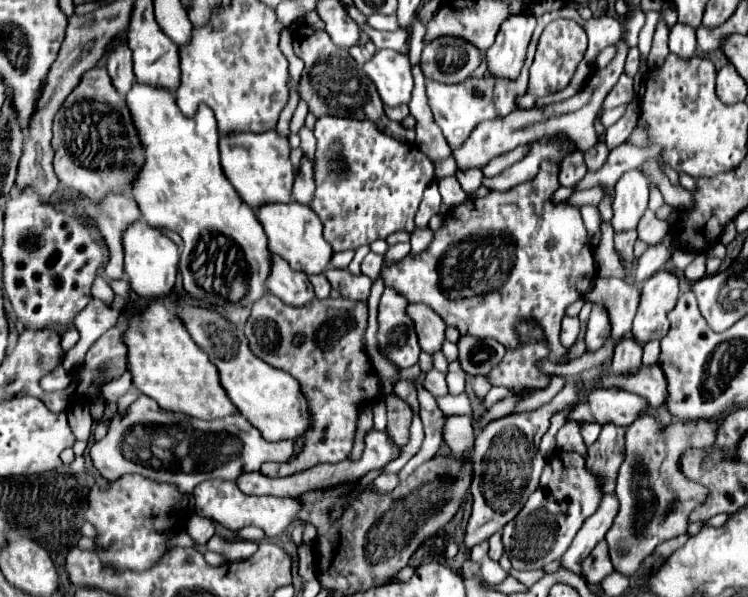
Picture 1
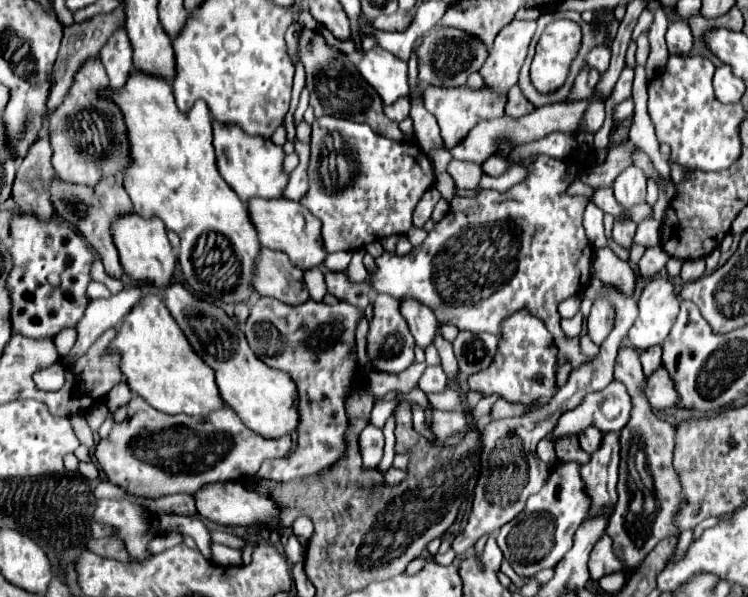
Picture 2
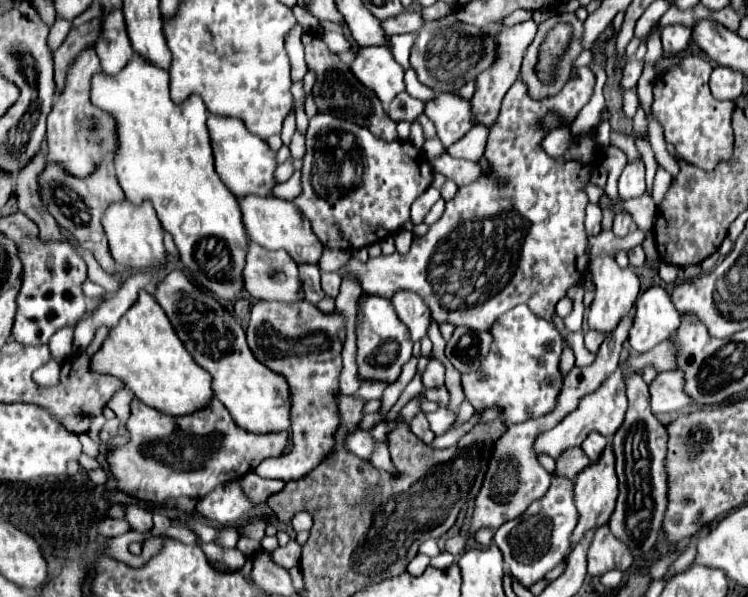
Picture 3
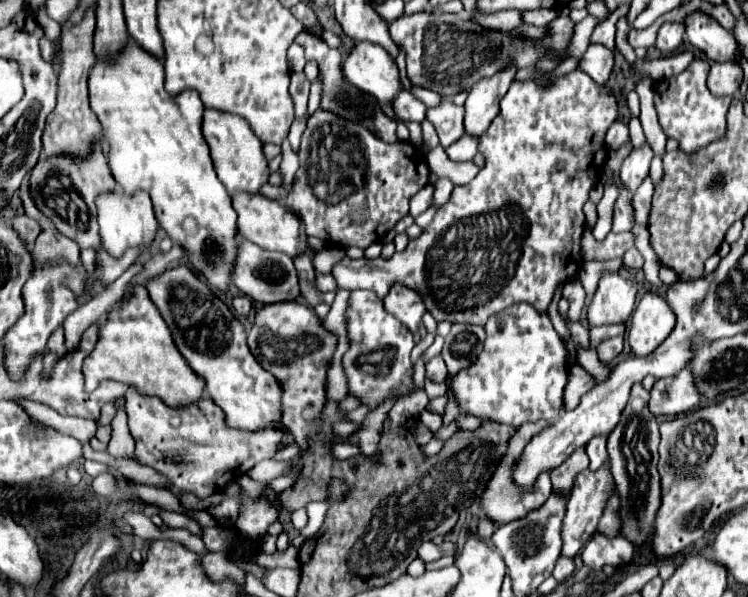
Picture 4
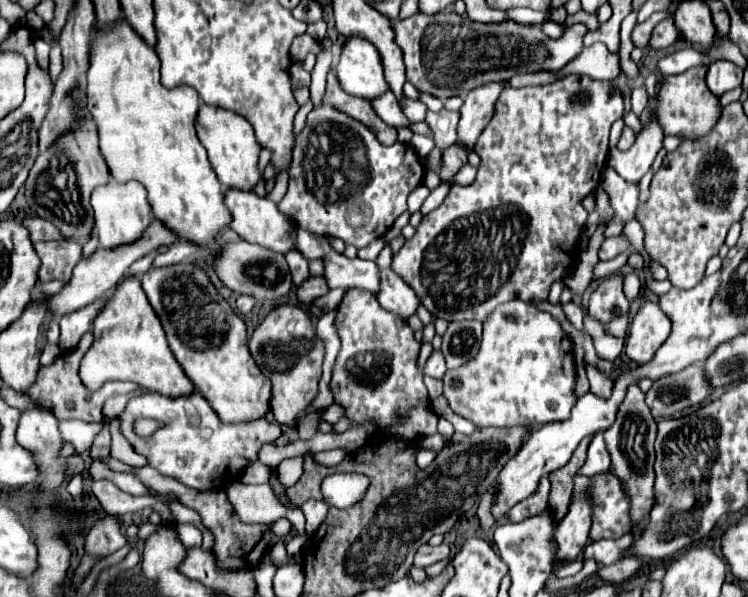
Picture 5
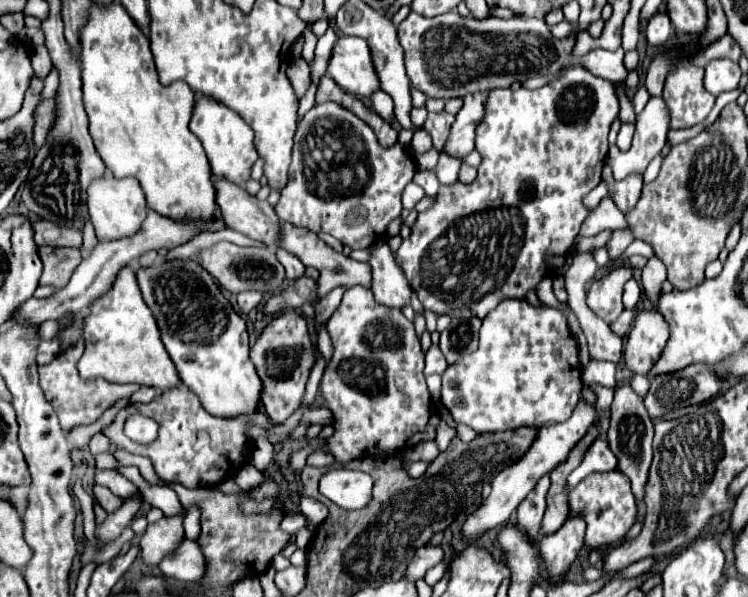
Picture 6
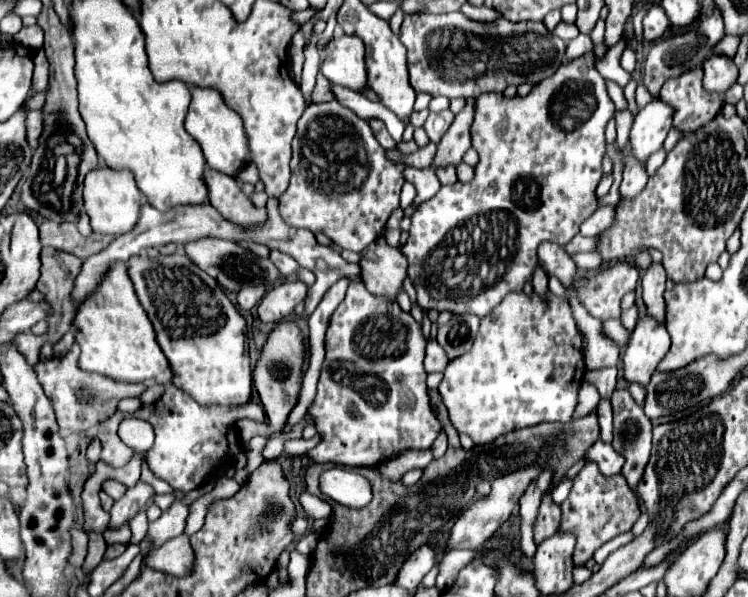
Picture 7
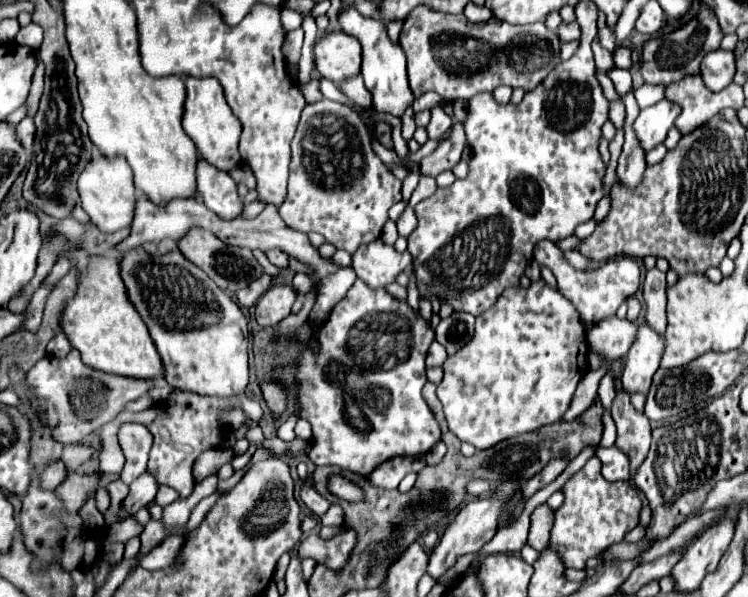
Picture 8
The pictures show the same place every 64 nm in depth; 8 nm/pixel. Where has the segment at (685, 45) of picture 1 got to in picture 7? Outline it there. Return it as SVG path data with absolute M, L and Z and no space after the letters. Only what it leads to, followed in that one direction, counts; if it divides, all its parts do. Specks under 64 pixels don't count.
M654 2L654 4L648 8L646 16L642 18L644 38L646 38L646 40L656 40L656 38L660 38L660 36L666 32L666 28L668 28L668 26L670 26L668 16L664 14L662 6Z

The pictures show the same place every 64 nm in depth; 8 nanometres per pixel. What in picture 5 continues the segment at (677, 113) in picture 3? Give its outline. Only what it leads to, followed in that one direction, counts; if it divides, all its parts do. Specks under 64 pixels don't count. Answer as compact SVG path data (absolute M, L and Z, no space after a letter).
M696 66L696 68L688 68L682 74L674 74L674 76L664 76L662 80L662 88L660 94L662 102L660 102L660 124L664 128L664 134L684 134L684 136L698 136L698 132L706 132L712 124L716 124L716 120L720 118L720 108L716 110L716 96L706 88L704 82L706 76L706 68Z

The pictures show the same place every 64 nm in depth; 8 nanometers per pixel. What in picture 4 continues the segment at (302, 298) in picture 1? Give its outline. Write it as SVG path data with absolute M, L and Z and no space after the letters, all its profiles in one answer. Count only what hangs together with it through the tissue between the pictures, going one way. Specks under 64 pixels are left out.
M240 240L236 262L232 266L232 284L242 294L252 298L254 302L264 302L264 304L292 300L300 294L300 286L298 286L292 258L282 252L268 252L248 240Z

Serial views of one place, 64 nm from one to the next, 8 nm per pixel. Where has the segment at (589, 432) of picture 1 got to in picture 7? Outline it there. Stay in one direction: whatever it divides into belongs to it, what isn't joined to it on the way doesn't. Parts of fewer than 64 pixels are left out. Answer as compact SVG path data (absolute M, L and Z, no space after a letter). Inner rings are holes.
M598 440L596 446L592 446L586 452L586 460L588 462L594 460L604 476L616 476L622 472L622 466L624 466L624 456L616 454L616 450L612 450L612 446L604 444L602 440ZM570 480L560 482L560 484L554 488L554 492L552 492L552 500L556 500L558 504L562 504L562 502L566 500L566 496L568 496L570 488L572 488L572 482L570 482Z

